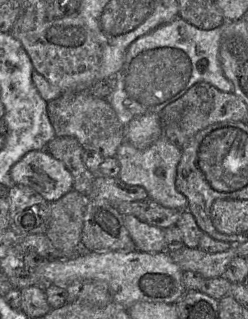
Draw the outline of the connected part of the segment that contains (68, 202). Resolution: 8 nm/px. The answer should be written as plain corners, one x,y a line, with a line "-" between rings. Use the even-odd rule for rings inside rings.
71,190
57,201
49,203
50,221
45,234
62,253
62,258
85,252
81,232
86,202
86,196

